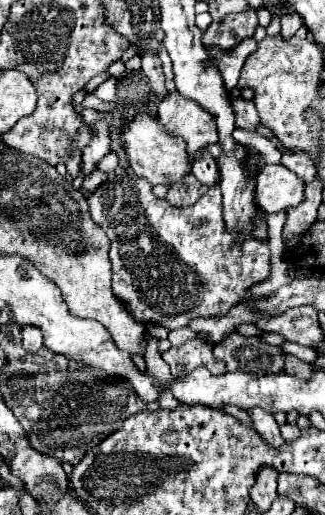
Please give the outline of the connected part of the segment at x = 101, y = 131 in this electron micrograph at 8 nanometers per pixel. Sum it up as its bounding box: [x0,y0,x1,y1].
[83,120,109,176]

